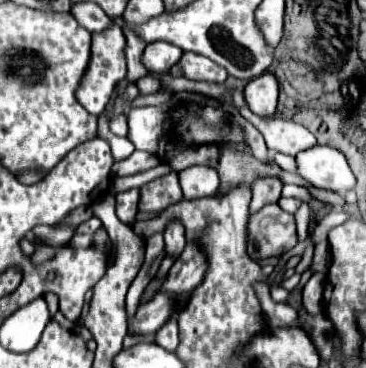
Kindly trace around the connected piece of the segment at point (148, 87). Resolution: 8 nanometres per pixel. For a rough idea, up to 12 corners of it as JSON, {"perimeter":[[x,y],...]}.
{"perimeter":[[151,72],[139,80],[141,94],[153,94],[161,88],[161,74]]}

